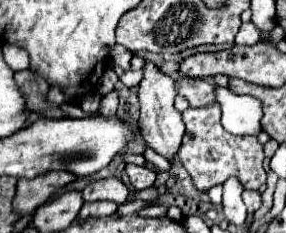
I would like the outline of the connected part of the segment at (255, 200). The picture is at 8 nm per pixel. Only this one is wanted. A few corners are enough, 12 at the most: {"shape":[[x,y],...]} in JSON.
{"shape":[[244,191],[242,199],[248,213],[262,205],[260,191]]}

